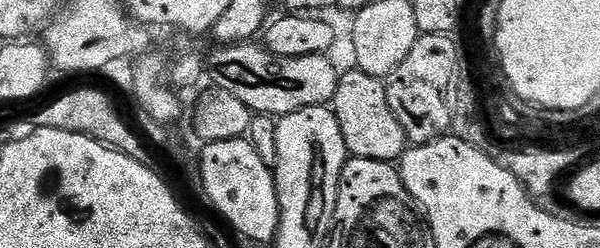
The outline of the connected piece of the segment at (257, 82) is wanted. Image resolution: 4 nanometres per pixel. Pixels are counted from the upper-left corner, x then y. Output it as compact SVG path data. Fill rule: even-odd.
M253 41L236 42L232 46L219 45L208 58L208 78L242 100L254 114L285 116L309 106L325 106L333 103L338 87L340 70L337 70L326 54L275 58L265 45L254 46Z

